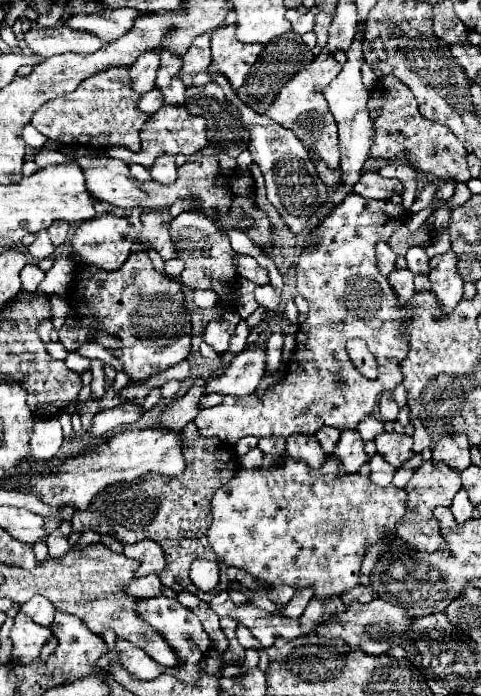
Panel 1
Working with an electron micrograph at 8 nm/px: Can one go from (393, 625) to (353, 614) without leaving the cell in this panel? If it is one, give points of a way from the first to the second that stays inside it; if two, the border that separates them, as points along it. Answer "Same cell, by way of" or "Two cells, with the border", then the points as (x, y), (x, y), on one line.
Same cell, by way of (384, 626)

